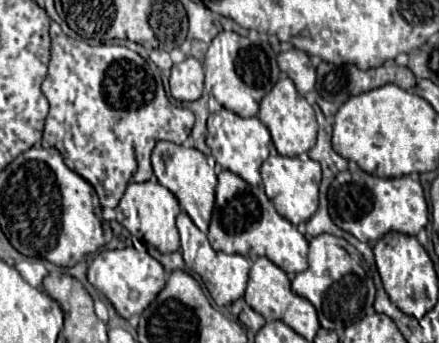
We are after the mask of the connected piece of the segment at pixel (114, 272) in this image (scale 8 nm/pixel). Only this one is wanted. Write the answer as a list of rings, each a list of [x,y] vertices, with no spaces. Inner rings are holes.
[[[135,247],[99,251],[89,265],[87,277],[89,283],[111,301],[117,315],[123,319],[129,319],[131,315],[141,315],[143,309],[153,301],[153,297],[157,297],[157,293],[165,287],[167,281],[163,265],[151,255],[149,259],[141,259]]]

